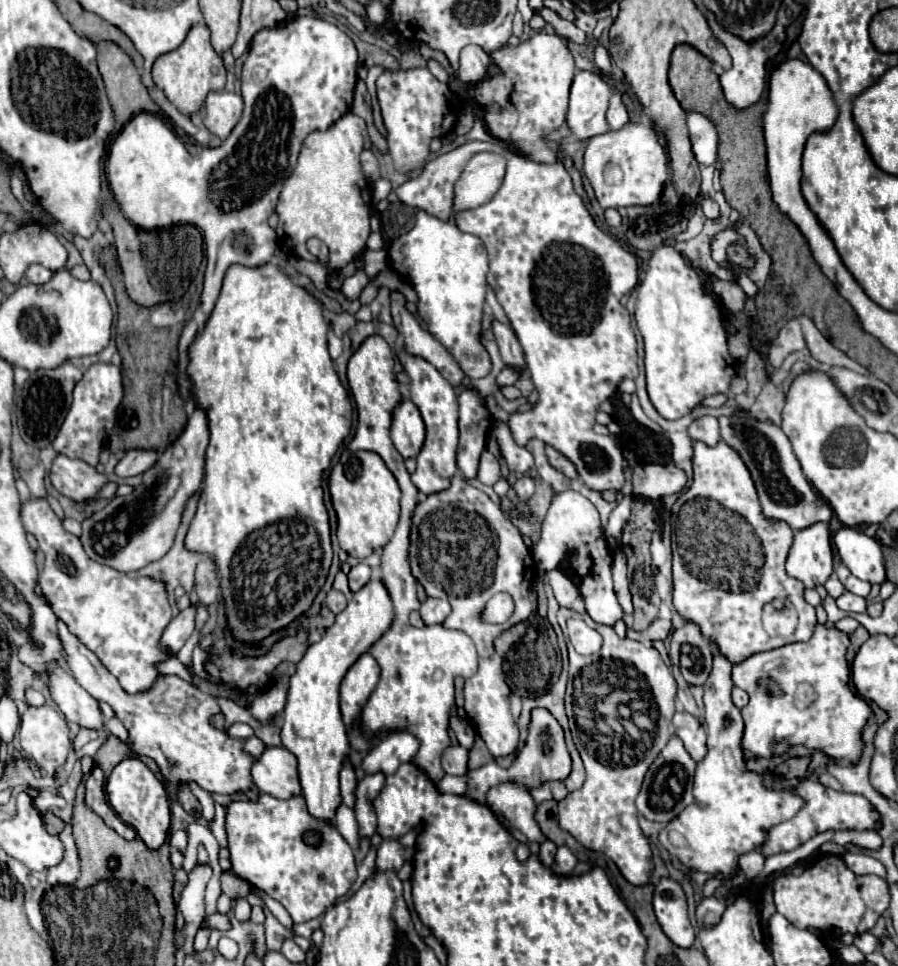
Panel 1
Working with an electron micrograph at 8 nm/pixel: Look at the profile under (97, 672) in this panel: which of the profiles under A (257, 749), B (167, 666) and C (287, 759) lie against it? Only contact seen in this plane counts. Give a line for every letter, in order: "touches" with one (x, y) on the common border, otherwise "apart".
A: touches (248, 751)
B: touches (176, 675)
C: touches (250, 771)

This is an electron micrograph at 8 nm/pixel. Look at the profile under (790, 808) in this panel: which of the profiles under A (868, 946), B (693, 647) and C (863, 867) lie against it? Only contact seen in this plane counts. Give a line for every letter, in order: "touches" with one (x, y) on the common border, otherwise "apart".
A: apart
B: touches (712, 665)
C: apart

